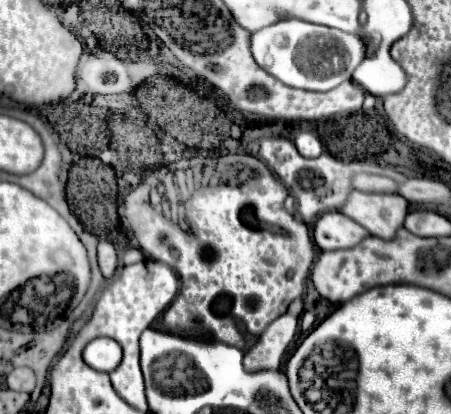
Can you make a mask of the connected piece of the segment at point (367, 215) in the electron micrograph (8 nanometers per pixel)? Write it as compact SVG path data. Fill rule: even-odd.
M352 190L340 212L364 226L372 236L392 240L396 230L404 224L408 202L404 204L400 194L368 194Z

